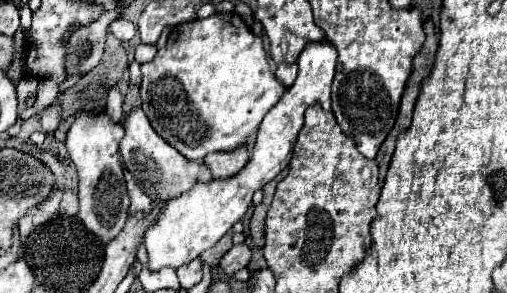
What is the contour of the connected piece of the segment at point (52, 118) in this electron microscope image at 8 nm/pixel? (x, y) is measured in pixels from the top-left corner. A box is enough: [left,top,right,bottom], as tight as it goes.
[40,105,62,135]

